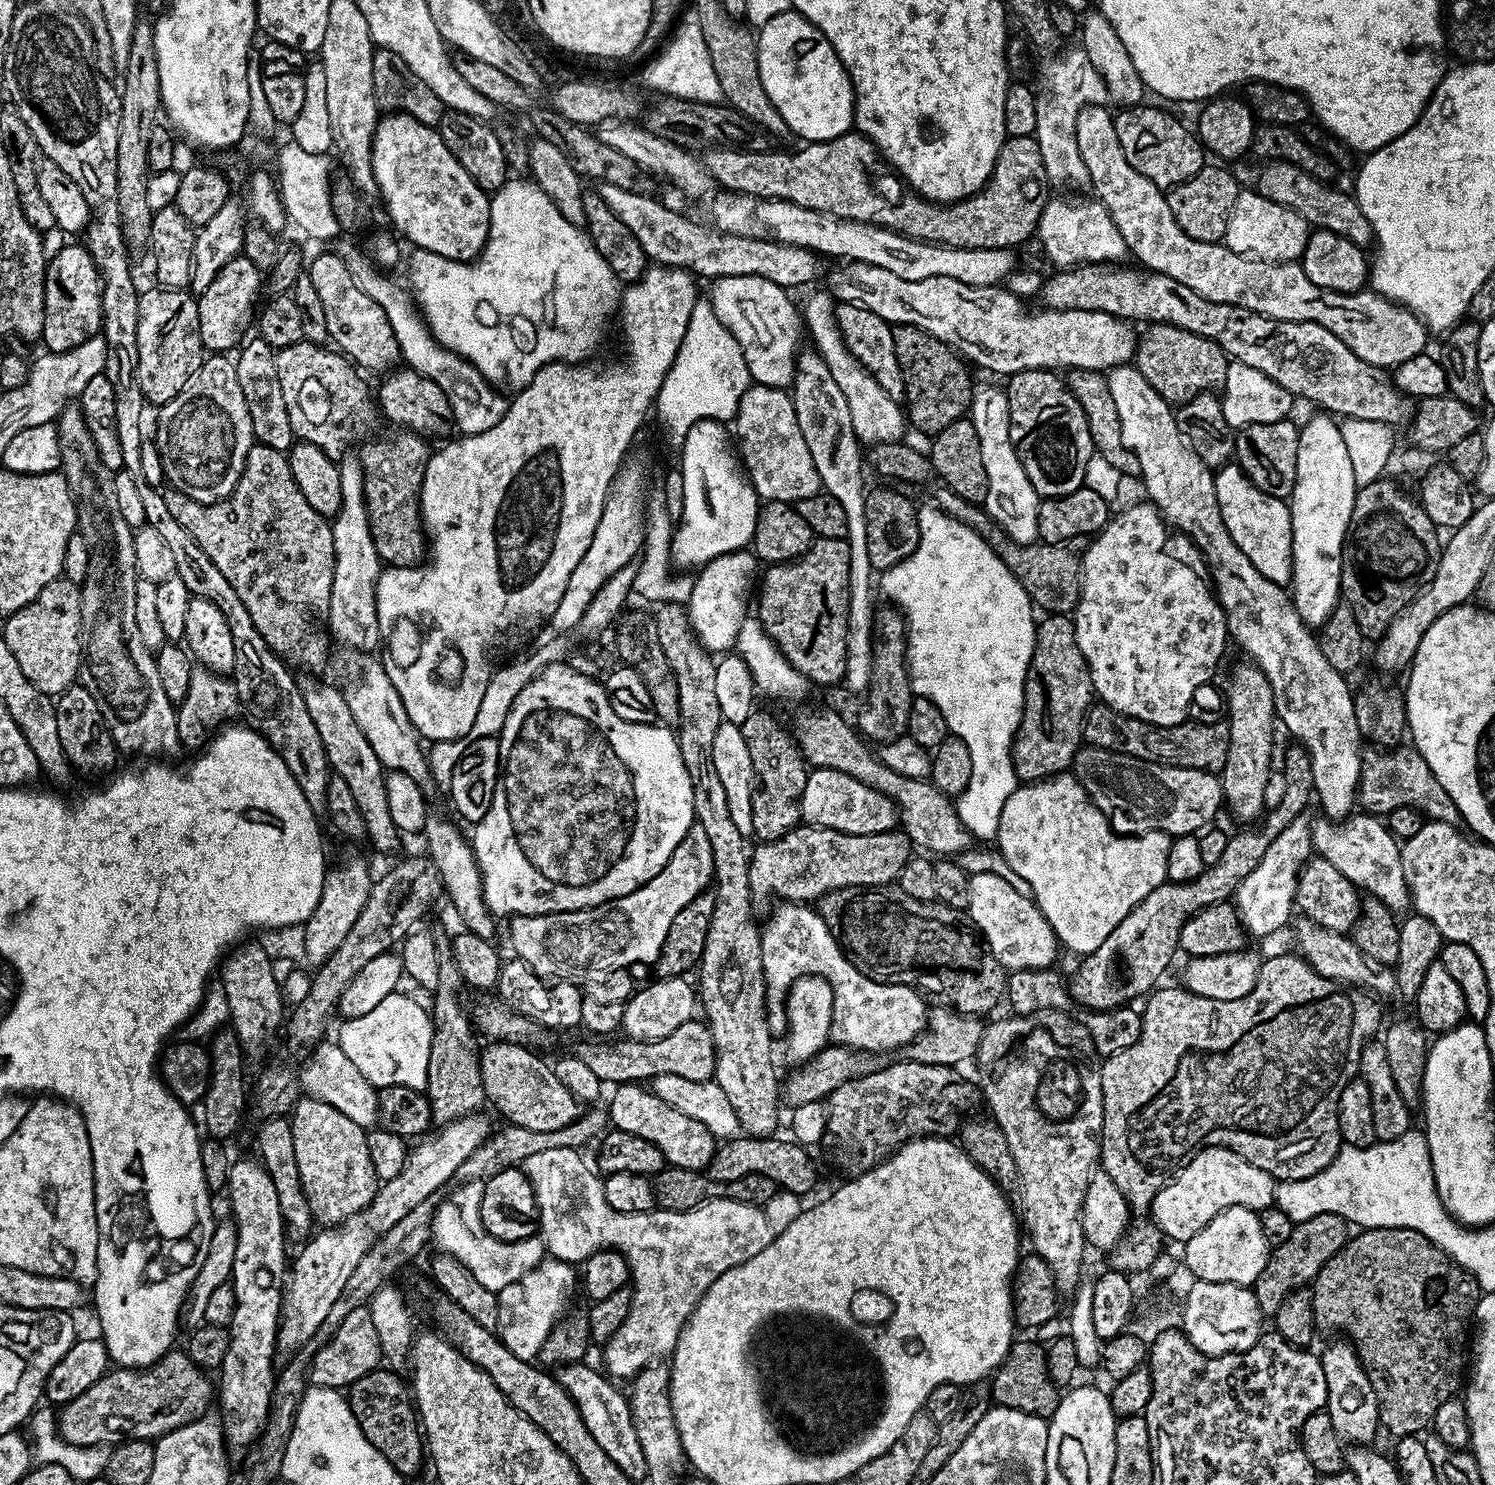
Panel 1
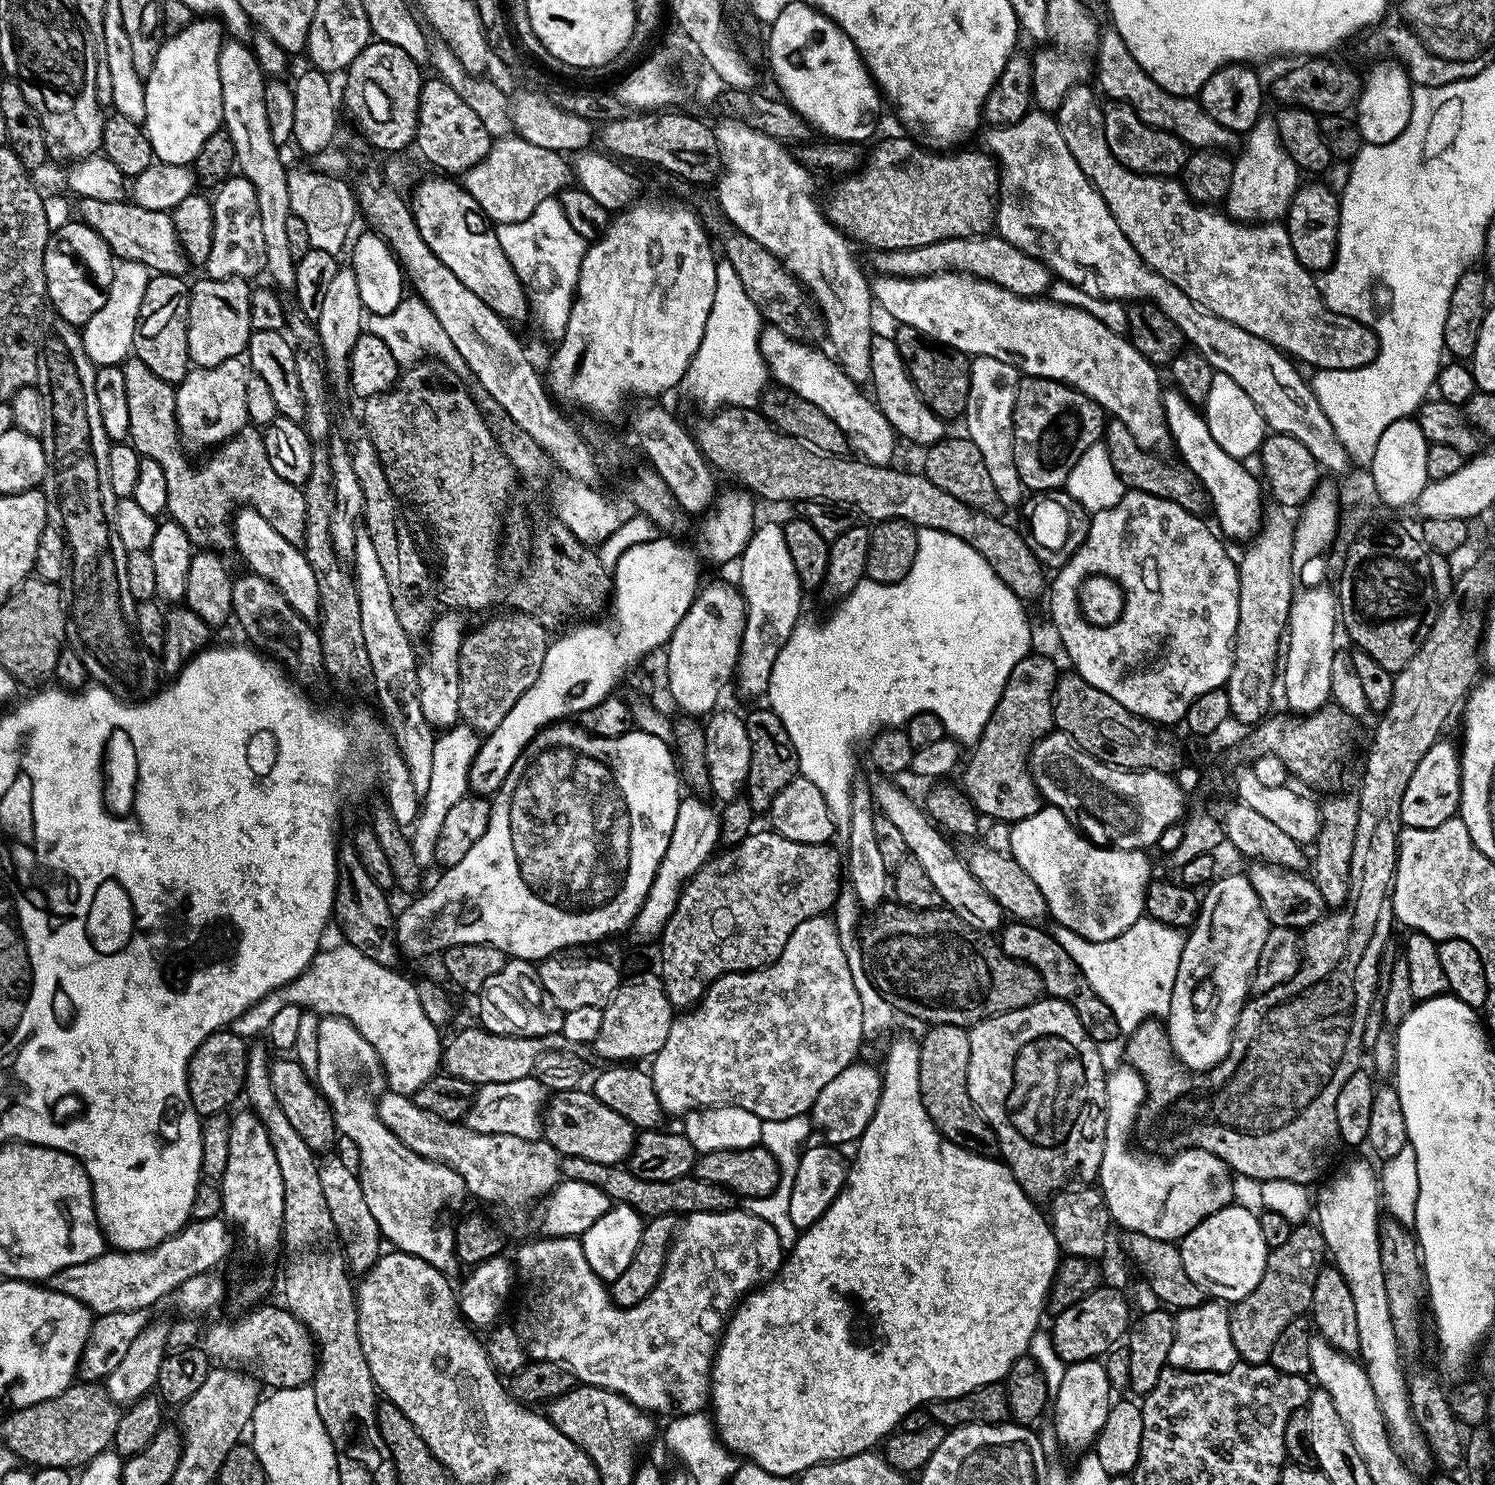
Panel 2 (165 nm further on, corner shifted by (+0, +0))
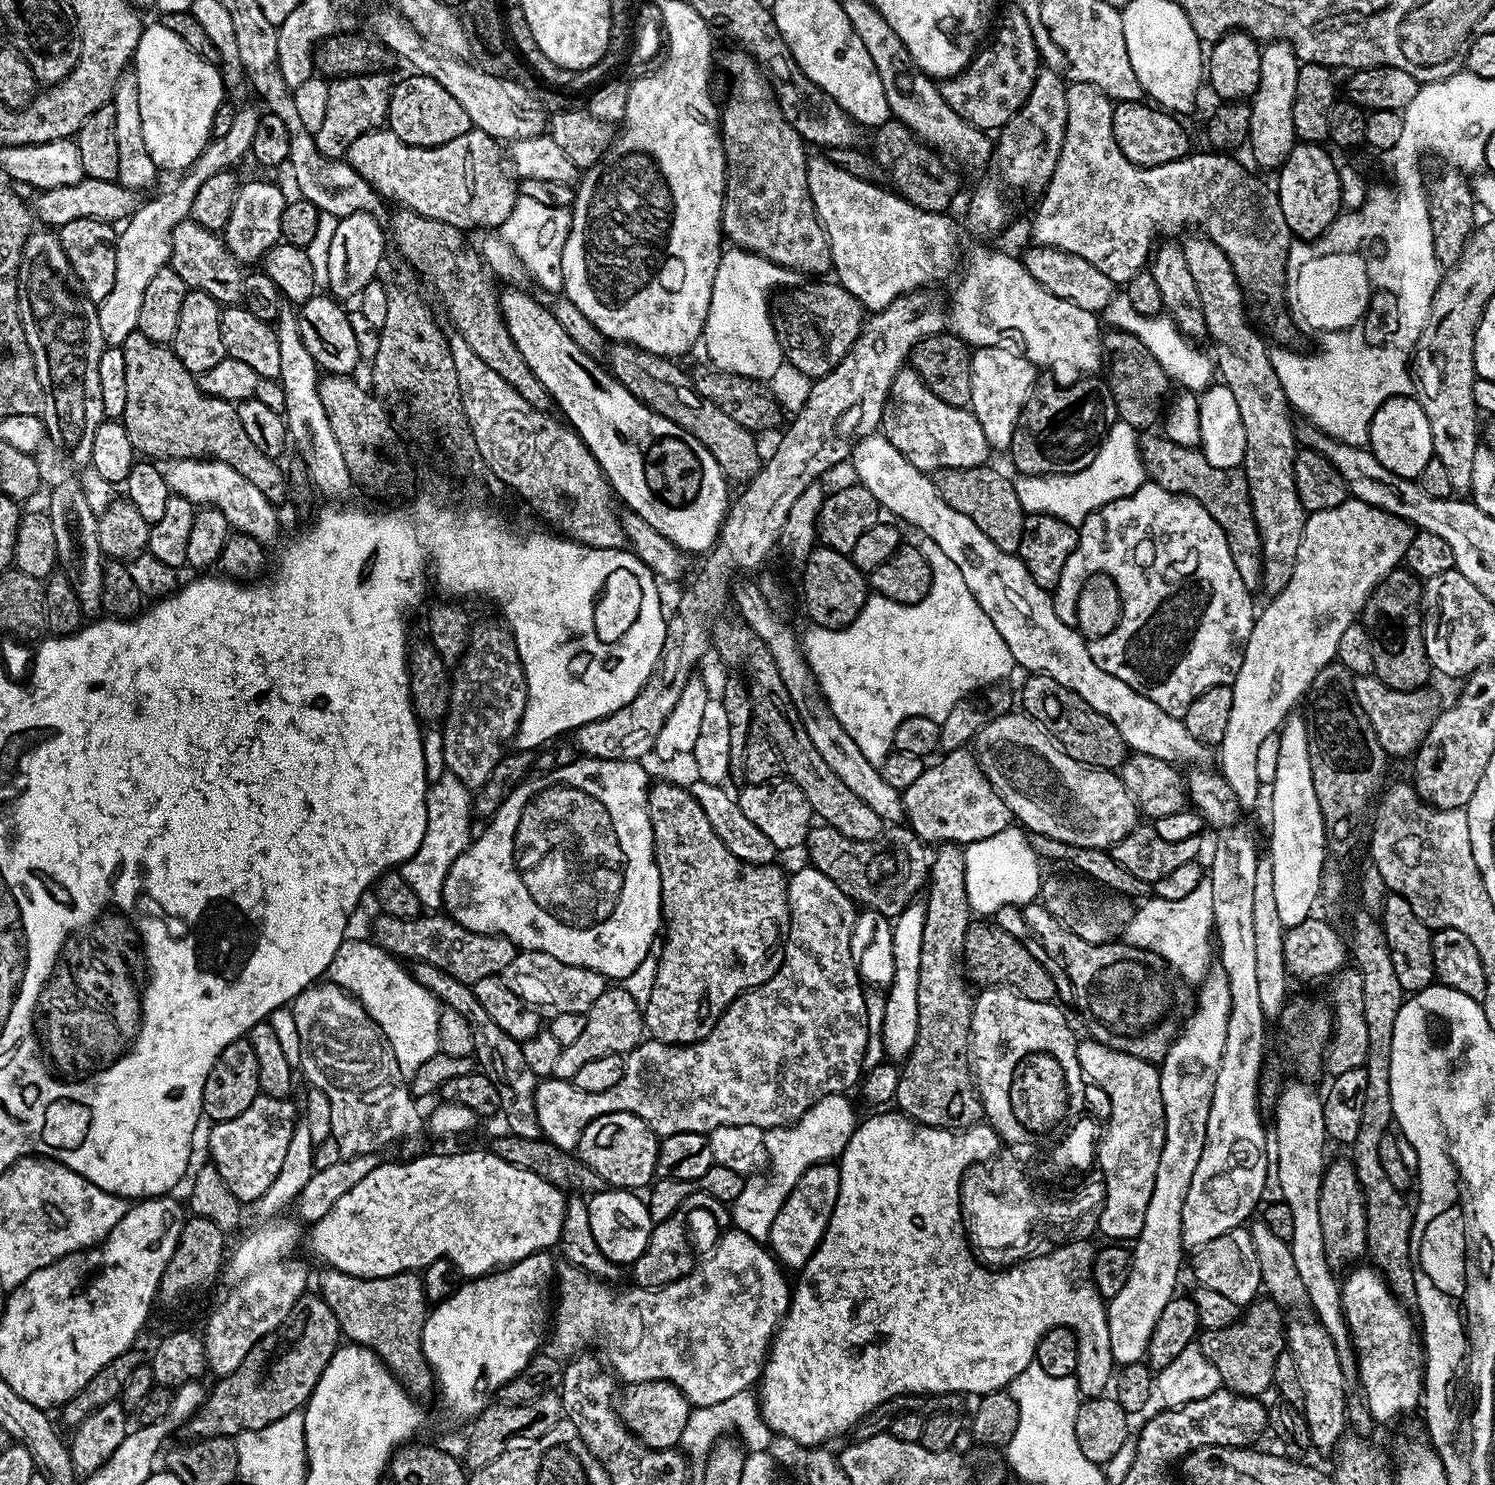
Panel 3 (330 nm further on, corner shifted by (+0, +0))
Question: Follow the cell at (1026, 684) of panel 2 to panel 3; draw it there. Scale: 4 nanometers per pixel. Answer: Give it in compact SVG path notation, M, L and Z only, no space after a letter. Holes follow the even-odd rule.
M959 750L940 757L937 764L929 763L925 767L922 778L916 779L914 786L902 792L906 824L916 837L932 846L949 842L967 846L1006 830L1013 823L1013 814L981 772L975 755Z

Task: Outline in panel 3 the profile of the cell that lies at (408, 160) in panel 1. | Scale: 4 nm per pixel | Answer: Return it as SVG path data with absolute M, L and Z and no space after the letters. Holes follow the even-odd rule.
M512 286L506 291L509 292L499 293L500 309L510 330L510 338L514 338L514 346L518 346L518 354L526 358L526 366L530 366L538 382L546 386L551 403L560 407L559 415L568 427L579 434L580 441L588 447L590 454L594 454L615 499L621 505L624 503L631 515L642 518L642 522L650 522L658 534L674 542L682 553L707 553L717 543L720 526L728 515L730 503L730 484L718 462L714 462L714 454L710 454L710 450L706 450L706 446L702 446L694 434L682 430L682 426L670 422L670 418L662 414L651 412L641 400L630 394L630 390L623 388L613 378L599 359L580 350L574 339L559 325L551 307L544 305L543 308L519 287Z

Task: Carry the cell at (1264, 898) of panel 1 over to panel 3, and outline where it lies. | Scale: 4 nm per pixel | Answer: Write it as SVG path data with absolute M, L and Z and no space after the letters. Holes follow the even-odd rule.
M1222 970L1209 971L1208 975L1200 981L1195 992L1196 1009L1189 1014L1188 1021L1186 1019L1183 1021L1180 1031L1176 1033L1176 1039L1168 1045L1168 1053L1164 1055L1164 1059L1159 1061L1158 1064L1160 1089L1162 1090L1162 1106L1164 1107L1164 1141L1162 1142L1162 1150L1158 1158L1158 1174L1154 1174L1154 1190L1150 1194L1150 1206L1146 1206L1146 1222L1142 1222L1140 1235L1136 1237L1130 1248L1132 1265L1130 1266L1130 1274L1126 1278L1126 1286L1122 1286L1122 1290L1118 1290L1118 1294L1114 1294L1114 1298L1107 1301L1106 1304L1108 1309L1108 1325L1110 1326L1110 1350L1112 1351L1113 1361L1120 1366L1139 1364L1147 1357L1150 1334L1154 1334L1154 1322L1158 1322L1158 1314L1162 1314L1162 1309L1166 1306L1166 1302L1170 1302L1177 1291L1176 1279L1180 1276L1180 1263L1183 1262L1184 1255L1186 1255L1186 1249L1182 1242L1182 1202L1186 1202L1186 1190L1190 1190L1190 1181L1194 1178L1194 1170L1198 1166L1198 1158L1202 1158L1202 1146L1206 1146L1206 1122L1210 1118L1210 1106L1214 1098L1214 1082L1218 1082L1218 1066L1222 1066L1222 1050L1226 1050L1226 1030L1230 1026L1230 1002L1232 1001L1230 998L1230 982L1228 981L1227 974Z

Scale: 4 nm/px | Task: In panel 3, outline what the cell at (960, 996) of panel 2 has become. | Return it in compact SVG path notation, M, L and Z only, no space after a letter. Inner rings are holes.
M980 918L969 924L964 939L962 963L967 979L973 985L1011 986L1034 1002L1052 1002L1057 999L1054 978L1050 978L1046 966L1042 966L1042 962L1034 958L1030 950L1026 950L1024 941L1010 938L1010 934L1006 934L1006 930L1002 930L1002 926L998 926L995 922Z

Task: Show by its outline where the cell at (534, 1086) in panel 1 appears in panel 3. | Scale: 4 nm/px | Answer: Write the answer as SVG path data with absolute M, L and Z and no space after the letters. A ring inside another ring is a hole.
M611 1112L594 1118L594 1122L582 1130L575 1155L613 1189L644 1190L656 1176L659 1149L660 1140L650 1125L642 1122L642 1118L629 1112Z

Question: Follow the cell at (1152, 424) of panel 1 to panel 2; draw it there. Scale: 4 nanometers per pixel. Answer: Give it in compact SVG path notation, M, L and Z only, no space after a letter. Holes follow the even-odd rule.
M940 272L936 276L885 276L877 275L877 280L871 281L873 301L889 316L890 319L896 320L897 325L905 324L914 330L918 330L920 335L925 338L931 338L937 345L943 346L945 349L951 350L956 354L963 354L968 358L978 356L989 356L990 358L998 358L1007 364L1013 364L1020 369L1024 376L1037 376L1038 378L1046 378L1047 380L1057 380L1059 384L1069 384L1072 388L1076 388L1082 394L1086 394L1096 404L1104 409L1109 417L1120 420L1126 430L1130 430L1130 434L1134 434L1142 447L1149 450L1160 450L1165 443L1169 443L1168 419L1164 416L1164 398L1162 395L1162 387L1160 388L1160 376L1157 365L1152 364L1146 359L1141 352L1131 342L1127 335L1115 332L1112 328L1107 328L1102 321L1096 316L1091 316L1088 312L1083 312L1080 308L1067 308L1064 304L1051 304L1048 298L1025 298L1010 294L1010 290L1006 290L1002 286L998 286L989 280L980 280L976 276L971 276L965 272Z

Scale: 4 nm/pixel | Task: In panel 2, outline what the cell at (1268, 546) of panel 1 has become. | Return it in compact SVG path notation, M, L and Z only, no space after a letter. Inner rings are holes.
M1179 390L1165 391L1164 398L1164 416L1168 419L1168 434L1171 443L1176 443L1176 452L1181 456L1183 467L1192 473L1196 483L1203 486L1208 494L1211 511L1216 511L1216 520L1220 523L1219 531L1223 533L1229 541L1244 540L1251 541L1252 537L1260 530L1260 521L1262 519L1262 507L1260 508L1260 488L1262 492L1262 484L1259 479L1256 480L1250 473L1244 469L1245 465L1239 460L1230 458L1230 454L1226 454L1226 450L1222 450L1222 446L1218 446L1218 442L1214 442L1214 437L1210 434L1210 426L1204 420L1203 415L1185 398Z

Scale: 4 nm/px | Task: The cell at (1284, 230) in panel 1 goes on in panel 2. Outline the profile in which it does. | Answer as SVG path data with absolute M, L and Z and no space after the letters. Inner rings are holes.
M1273 115L1260 116L1251 131L1245 135L1241 150L1233 163L1229 192L1224 199L1225 213L1240 223L1275 223L1287 217L1290 202L1302 182L1302 174L1281 146Z

